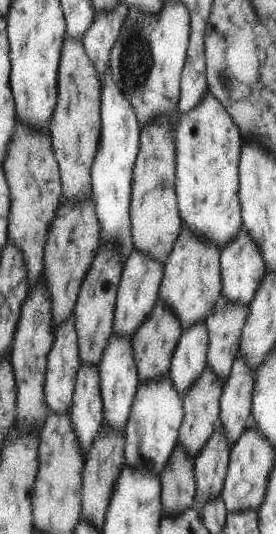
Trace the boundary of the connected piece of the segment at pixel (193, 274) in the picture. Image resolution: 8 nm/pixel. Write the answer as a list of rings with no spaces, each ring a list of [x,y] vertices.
[[[185,223],[173,247],[172,253],[165,259],[163,278],[159,287],[159,299],[163,301],[181,320],[182,329],[188,329],[212,313],[216,301],[224,289],[221,280],[221,248],[214,242],[201,238]]]

